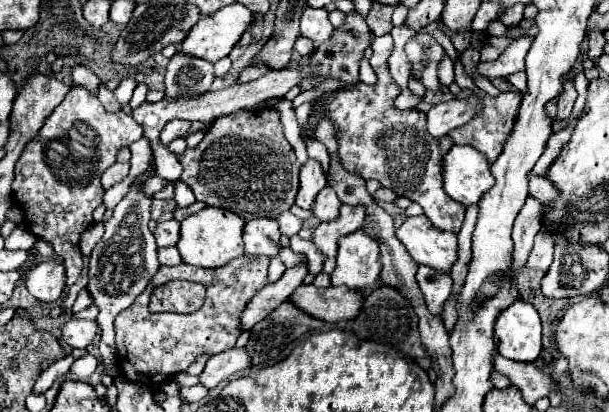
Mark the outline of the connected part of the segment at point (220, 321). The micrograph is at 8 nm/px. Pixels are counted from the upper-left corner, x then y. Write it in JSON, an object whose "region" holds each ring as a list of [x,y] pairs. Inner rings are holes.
{"region":[[[241,256],[221,268],[193,268],[187,264],[179,266],[161,266],[151,278],[149,286],[135,298],[135,302],[117,314],[115,334],[117,334],[117,356],[123,376],[129,382],[139,382],[147,386],[157,386],[169,382],[177,372],[187,370],[197,354],[219,354],[235,346],[237,318],[245,304],[267,284],[267,258]],[[169,280],[195,280],[207,288],[203,306],[193,314],[153,314],[149,312],[149,296],[155,286],[161,286]]]}

